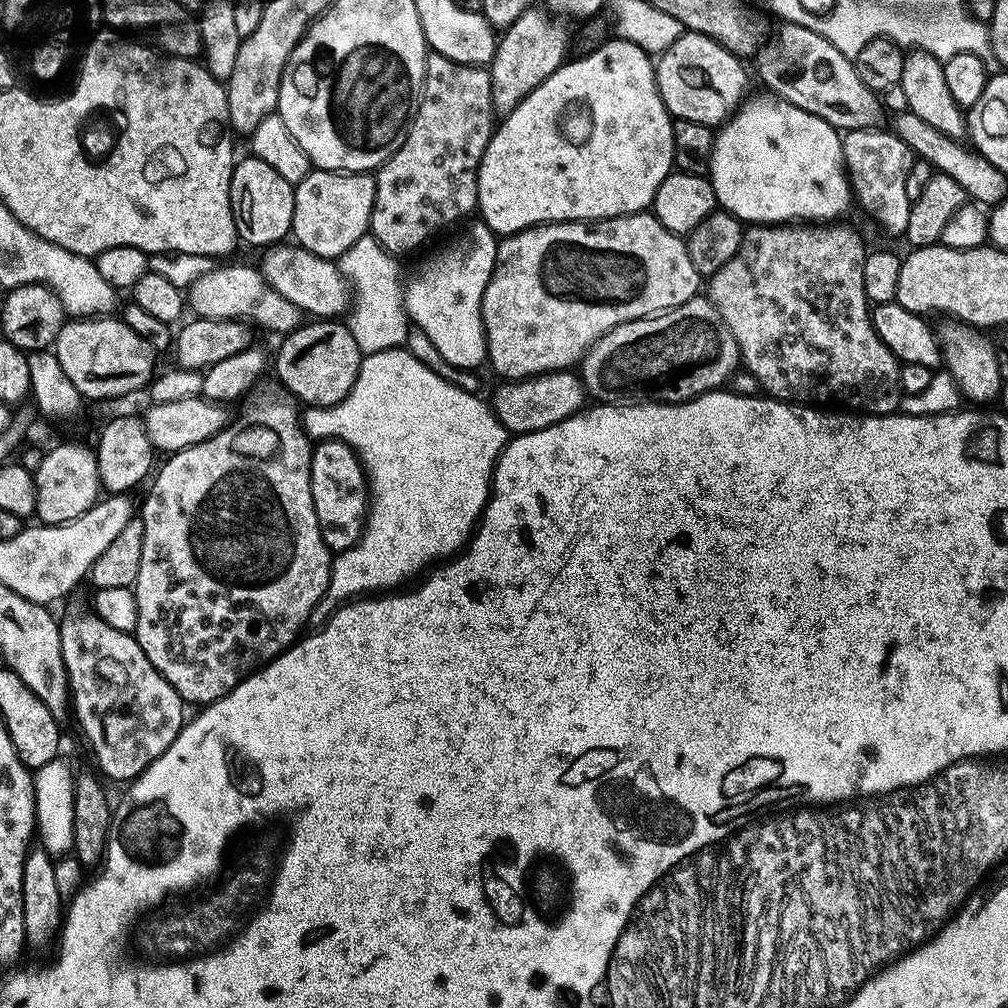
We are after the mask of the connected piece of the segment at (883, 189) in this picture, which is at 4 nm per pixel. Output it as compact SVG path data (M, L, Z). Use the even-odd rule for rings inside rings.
M858 130L857 132L847 133L843 137L844 142L844 167L848 169L848 183L852 186L852 194L857 205L864 207L864 212L872 220L877 220L886 231L892 236L903 237L907 233L908 227L910 226L910 210L912 209L912 201L906 196L906 180L907 176L911 172L912 163L914 161L914 153L908 149L906 142L902 142L902 138L898 138L895 132L891 130Z

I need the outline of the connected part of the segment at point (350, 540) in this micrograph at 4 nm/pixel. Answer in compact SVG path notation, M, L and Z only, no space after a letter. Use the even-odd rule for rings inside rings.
M325 439L315 445L312 466L314 510L318 510L322 538L333 554L350 550L364 537L364 529L368 522L370 485L368 477L364 475L364 465L350 445L343 444L340 440ZM324 484L332 492L324 492ZM339 488L345 488L348 492L356 491L356 496L343 496L342 493L336 492Z

